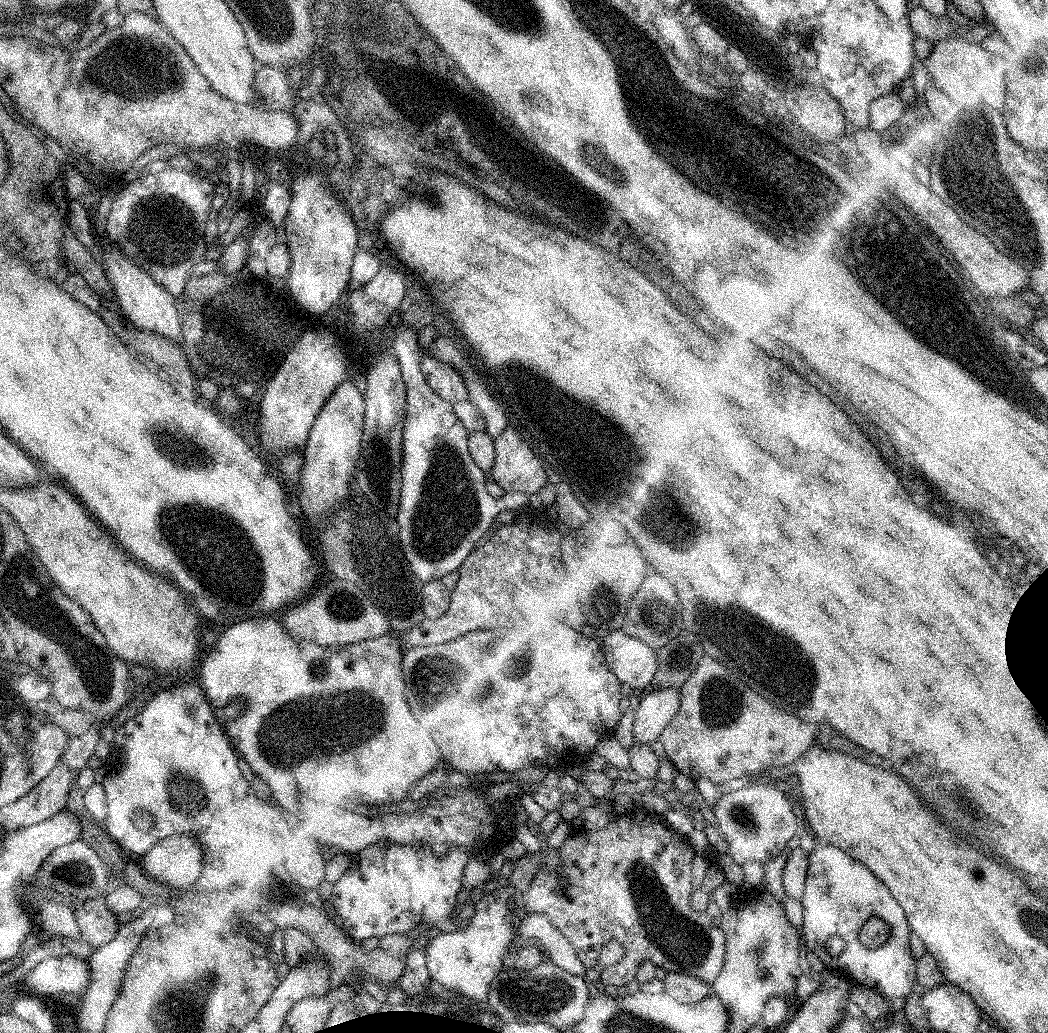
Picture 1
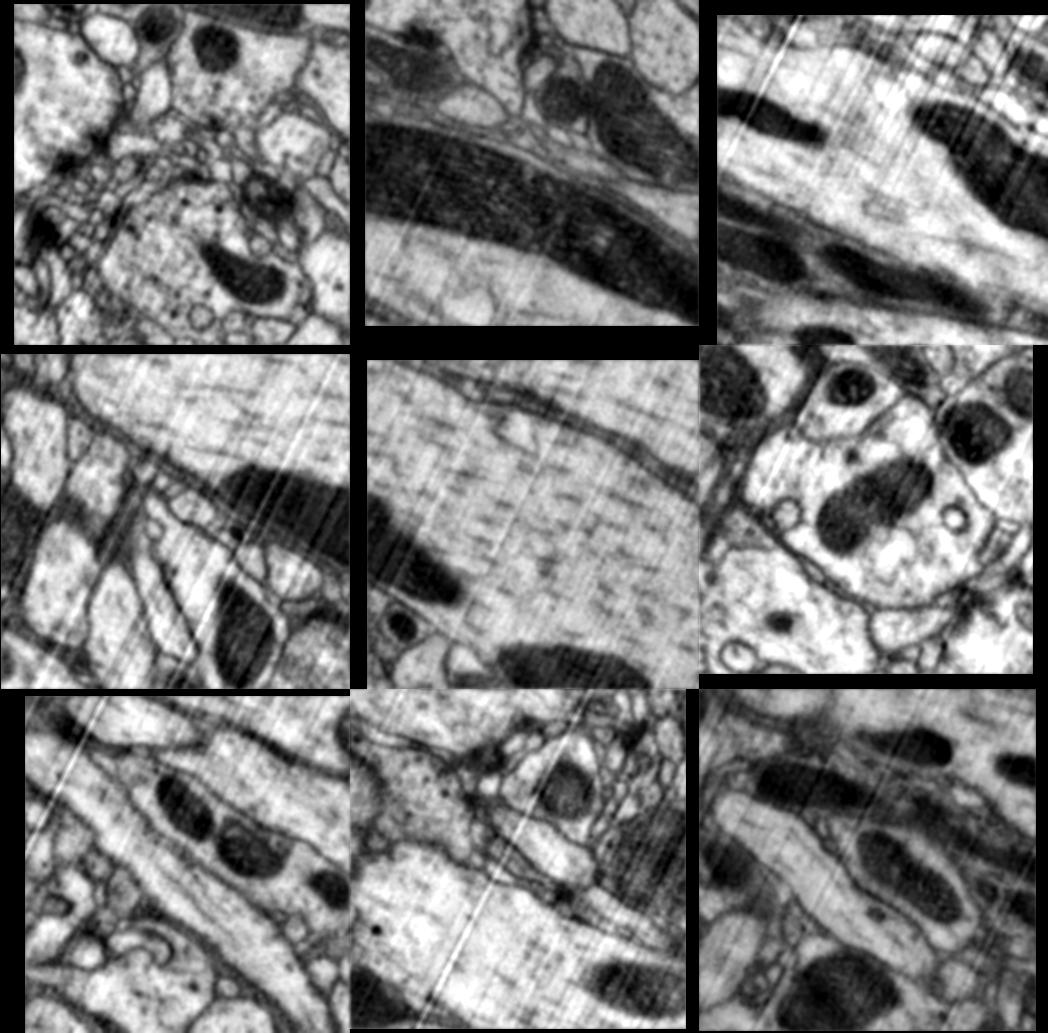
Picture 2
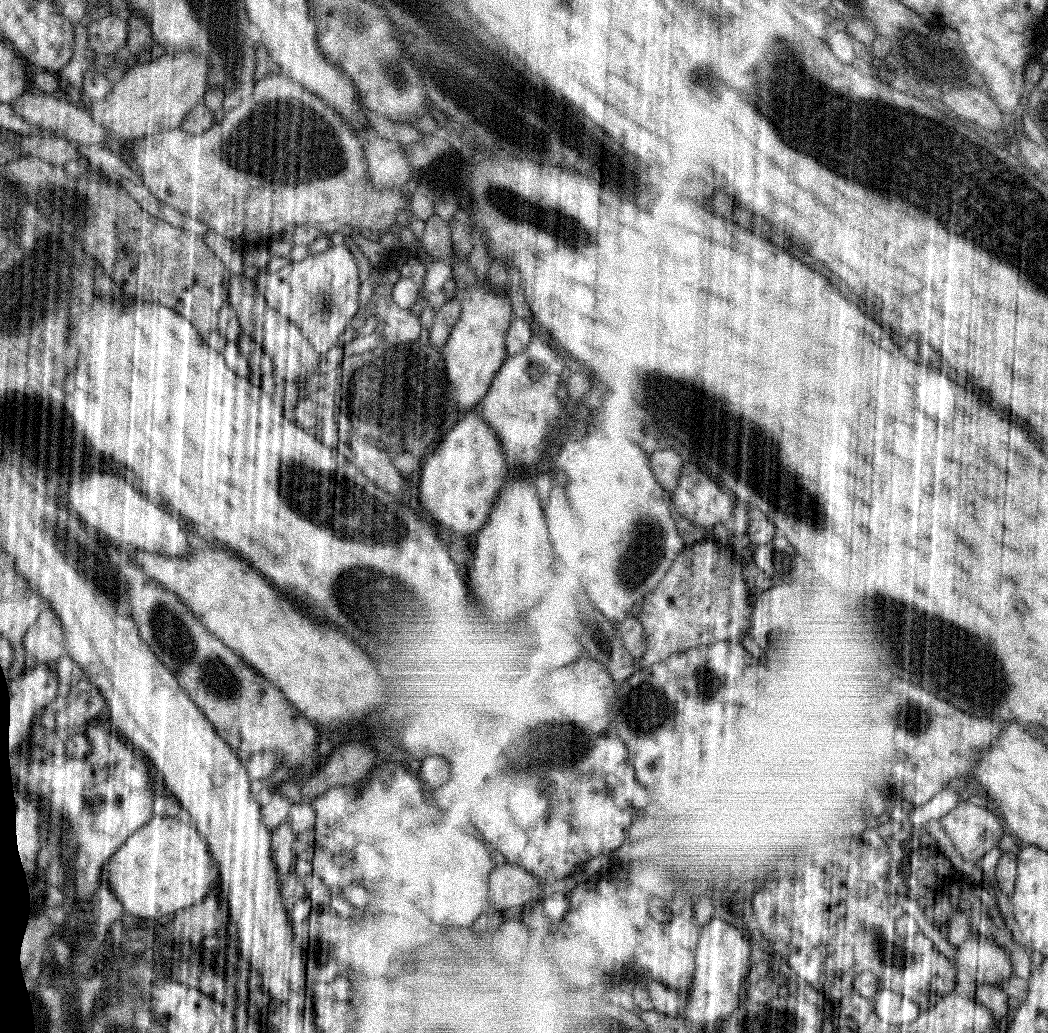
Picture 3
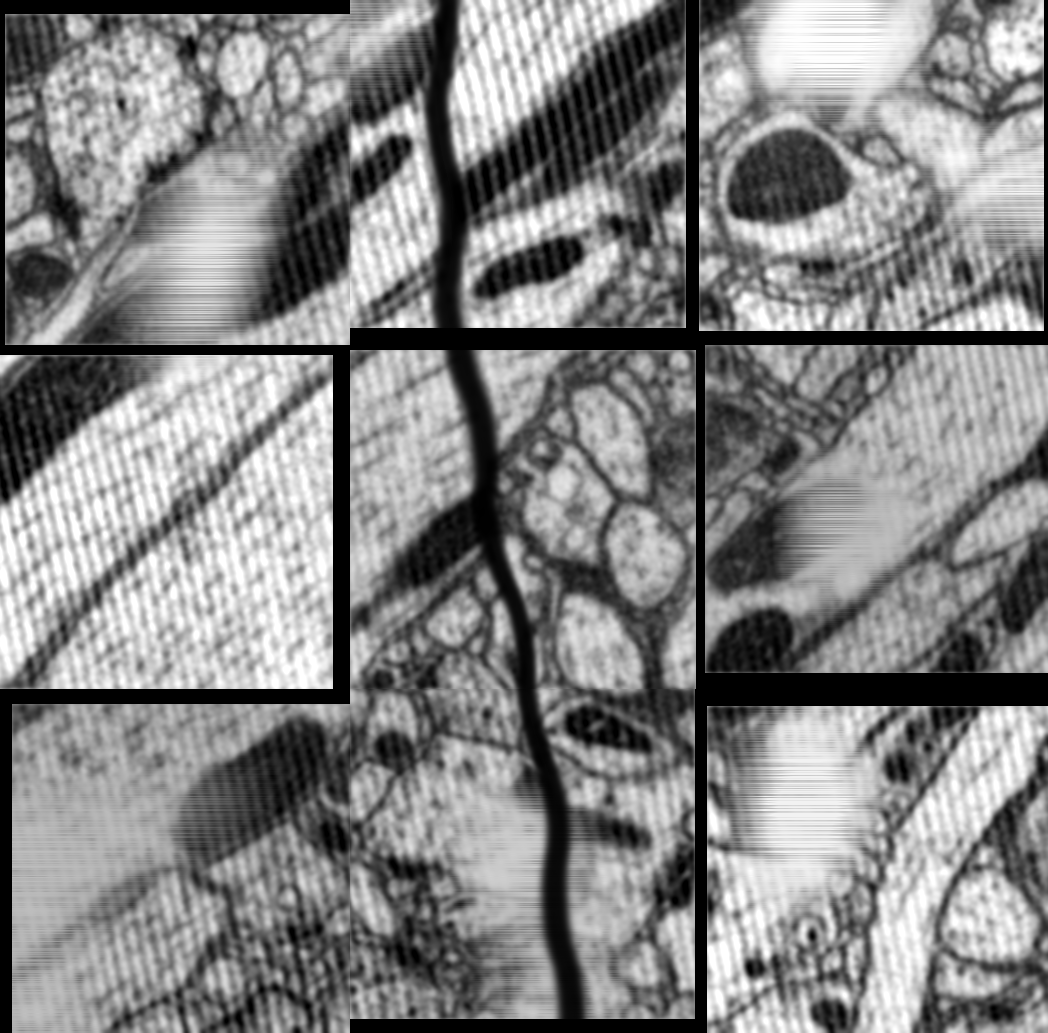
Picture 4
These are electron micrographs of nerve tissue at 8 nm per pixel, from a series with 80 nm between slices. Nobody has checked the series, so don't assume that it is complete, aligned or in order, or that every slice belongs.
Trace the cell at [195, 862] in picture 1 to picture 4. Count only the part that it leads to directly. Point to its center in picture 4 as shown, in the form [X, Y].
[789, 1021]

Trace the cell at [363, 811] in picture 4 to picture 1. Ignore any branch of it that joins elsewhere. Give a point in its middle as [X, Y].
[631, 661]

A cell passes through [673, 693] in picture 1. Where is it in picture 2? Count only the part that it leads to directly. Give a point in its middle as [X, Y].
[153, 97]

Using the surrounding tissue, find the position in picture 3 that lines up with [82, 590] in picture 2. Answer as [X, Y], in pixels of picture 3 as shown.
[487, 477]

